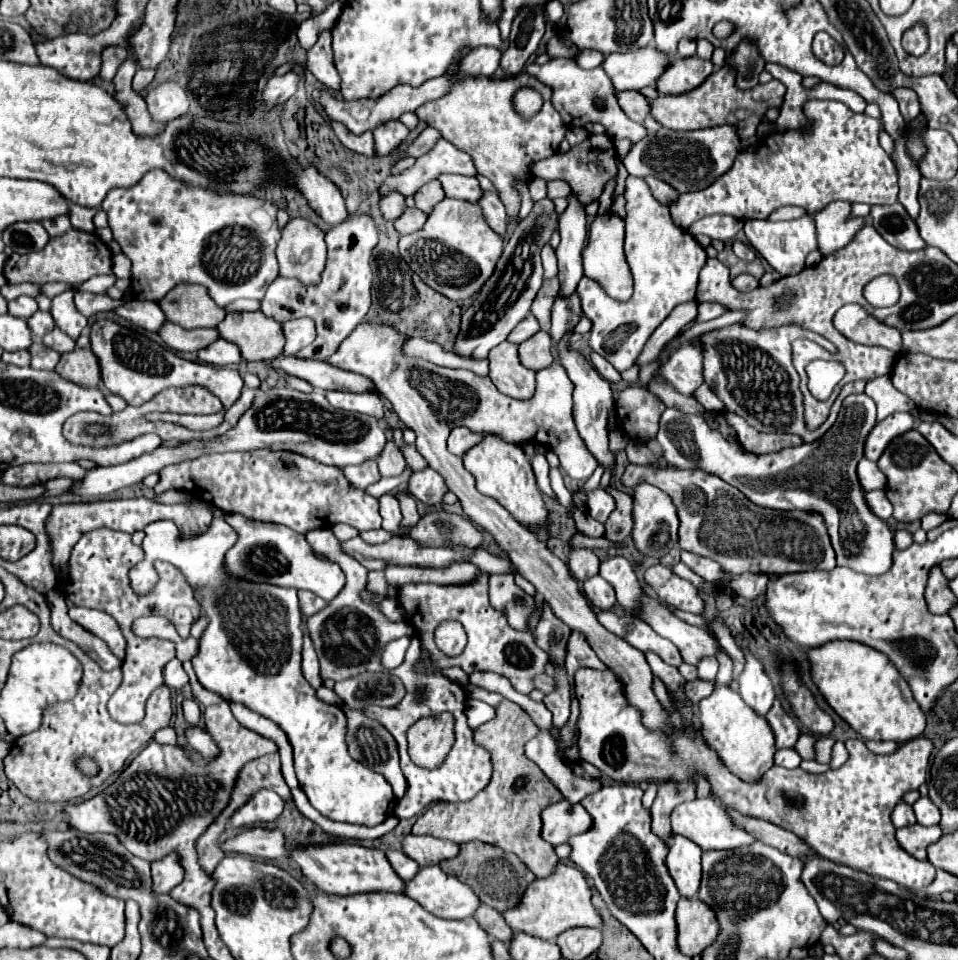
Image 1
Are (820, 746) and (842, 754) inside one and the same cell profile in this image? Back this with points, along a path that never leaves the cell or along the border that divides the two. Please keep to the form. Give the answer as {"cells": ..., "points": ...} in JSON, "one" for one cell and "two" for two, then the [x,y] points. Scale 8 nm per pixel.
{"cells":"two","points":[[829,764],[831,759],[831,750],[834,746],[835,741]]}

